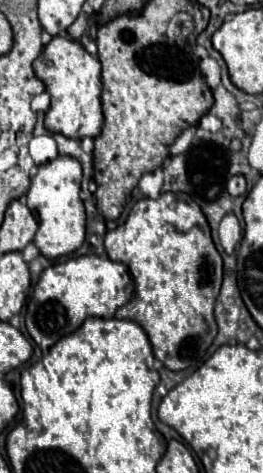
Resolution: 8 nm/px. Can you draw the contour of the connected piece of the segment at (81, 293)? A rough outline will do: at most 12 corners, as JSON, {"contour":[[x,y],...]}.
{"contour":[[86,254],[42,272],[26,330],[42,350],[128,302],[128,266]]}

